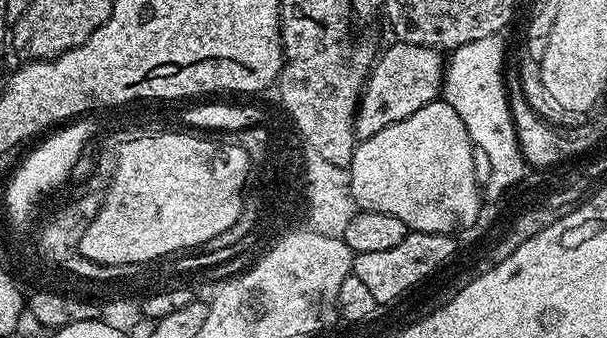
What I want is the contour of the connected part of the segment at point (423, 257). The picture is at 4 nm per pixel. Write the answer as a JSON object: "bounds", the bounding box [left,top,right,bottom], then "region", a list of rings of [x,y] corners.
{"bounds":[351,232,452,307],"region":[[[409,232],[406,239],[402,239],[402,243],[389,247],[386,251],[366,251],[355,254],[351,276],[357,277],[370,290],[370,295],[374,295],[377,306],[384,307],[391,301],[398,300],[407,289],[414,288],[419,281],[426,280],[432,272],[441,270],[439,261],[442,261],[451,250],[452,242],[445,240],[444,234],[429,236]]]}

